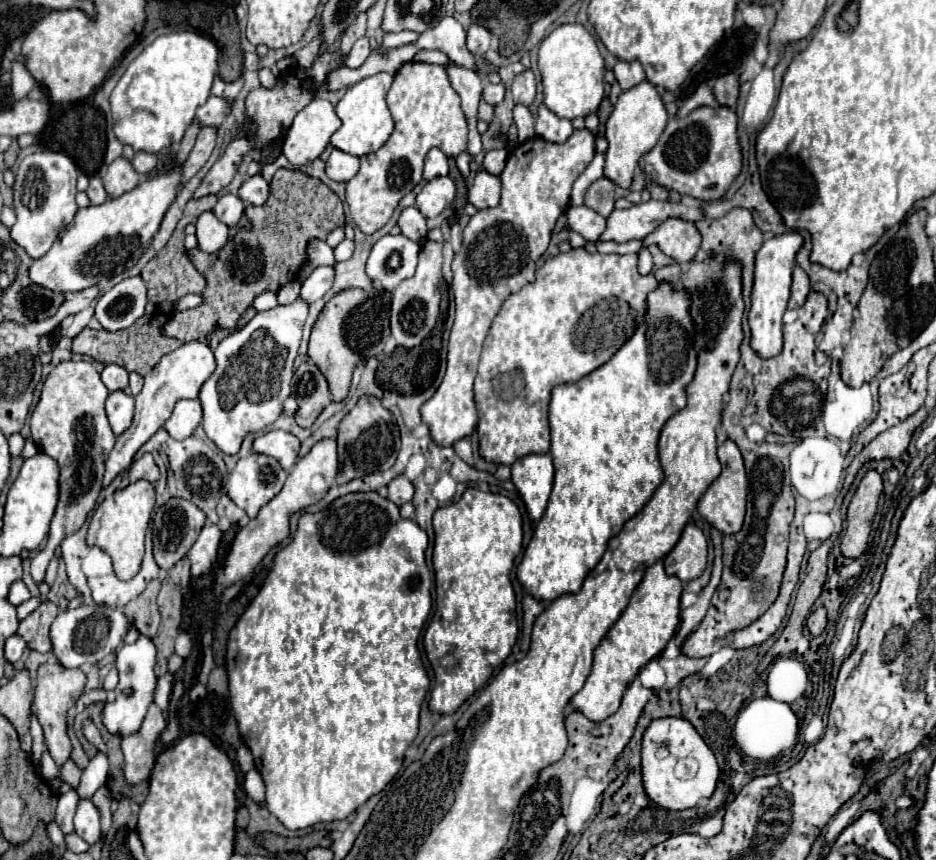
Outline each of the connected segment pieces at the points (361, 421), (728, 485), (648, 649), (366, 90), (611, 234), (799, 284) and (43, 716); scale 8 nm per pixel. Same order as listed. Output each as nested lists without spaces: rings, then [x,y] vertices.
[[[361,397],[337,427],[337,451],[339,451],[337,485],[349,483],[369,473],[391,469],[395,465],[399,447],[401,447],[399,427],[395,423],[393,413],[385,409],[377,397]]]
[[[727,439],[723,445],[719,445],[717,449],[719,461],[723,465],[721,475],[709,485],[709,489],[705,491],[705,495],[699,499],[697,503],[697,513],[707,519],[715,529],[719,529],[725,535],[737,533],[743,525],[743,517],[745,517],[745,495],[747,495],[747,477],[745,477],[745,469],[743,469],[743,457],[737,449],[737,445]]]
[[[657,561],[645,571],[645,577],[633,591],[627,609],[621,613],[619,621],[609,629],[607,639],[603,639],[597,647],[593,671],[587,677],[583,689],[571,699],[577,711],[587,715],[591,721],[603,721],[619,709],[627,685],[647,661],[651,661],[665,649],[667,641],[673,637],[679,625],[681,591],[683,581],[667,575],[663,569],[663,561]]]
[[[377,73],[377,75],[361,79],[359,83],[347,89],[347,93],[341,97],[341,101],[335,107],[337,117],[343,121],[343,125],[331,135],[331,145],[335,149],[361,157],[361,155],[377,151],[389,139],[393,131],[393,117],[387,107],[385,97],[387,97],[391,83],[393,83],[391,73]]]
[[[647,201],[633,205],[631,209],[613,209],[607,217],[607,229],[599,241],[625,243],[631,239],[645,239],[657,229],[667,217],[681,217],[685,221],[701,221],[705,217],[703,209],[697,205],[683,205],[671,201]]]
[[[797,265],[793,269],[793,285],[791,285],[791,299],[789,299],[789,309],[795,309],[795,307],[801,307],[807,299],[807,293],[809,293],[811,285],[809,285],[809,277],[807,273]]]
[[[49,655],[49,661],[43,663],[37,671],[37,683],[35,683],[35,697],[33,697],[33,711],[37,713],[37,719],[43,727],[45,733],[45,745],[49,747],[51,757],[55,759],[55,763],[61,767],[69,755],[71,755],[71,741],[67,737],[67,711],[69,707],[79,699],[79,695],[83,693],[87,679],[85,673],[81,669],[67,669],[63,665],[59,665],[59,661],[55,661],[53,655]]]

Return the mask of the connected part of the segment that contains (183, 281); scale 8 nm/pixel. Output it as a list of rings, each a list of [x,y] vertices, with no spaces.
[[[207,195],[203,199],[191,199],[185,207],[185,213],[181,217],[181,221],[177,223],[177,229],[173,231],[169,243],[143,267],[141,271],[141,279],[145,281],[147,285],[147,309],[145,309],[145,315],[135,321],[135,325],[131,325],[131,329],[123,329],[123,331],[105,331],[105,329],[99,329],[99,331],[93,331],[93,329],[83,329],[75,339],[73,339],[73,353],[79,353],[79,355],[89,355],[93,357],[95,361],[103,363],[103,365],[109,365],[109,363],[117,363],[121,367],[125,367],[127,371],[135,371],[135,373],[141,373],[145,375],[147,371],[151,371],[159,359],[171,351],[175,351],[181,343],[167,337],[163,333],[163,327],[165,323],[171,319],[171,315],[175,313],[175,301],[189,295],[189,293],[203,293],[205,289],[205,277],[193,267],[189,255],[187,255],[187,249],[183,245],[185,241],[185,227],[189,223],[195,223],[197,217],[203,213],[203,211],[211,211],[217,203],[217,197],[215,195]]]

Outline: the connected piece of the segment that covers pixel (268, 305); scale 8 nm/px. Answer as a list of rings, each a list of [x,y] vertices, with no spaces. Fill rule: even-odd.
[[[271,291],[261,293],[261,295],[253,301],[253,307],[255,307],[257,311],[267,311],[267,309],[273,309],[275,305],[277,305],[277,295],[271,293]]]

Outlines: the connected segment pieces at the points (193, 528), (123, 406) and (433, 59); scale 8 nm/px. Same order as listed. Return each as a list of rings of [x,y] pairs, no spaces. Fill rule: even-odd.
[[[169,499],[161,505],[153,517],[153,557],[161,569],[171,569],[181,557],[187,555],[195,543],[201,527],[205,525],[205,513],[187,499]]]
[[[113,391],[109,393],[105,401],[105,411],[111,423],[111,429],[115,435],[121,435],[133,421],[133,405],[135,399],[125,391]]]
[[[419,51],[419,61],[425,61],[425,63],[435,63],[435,65],[445,65],[449,63],[449,57],[441,51]]]

